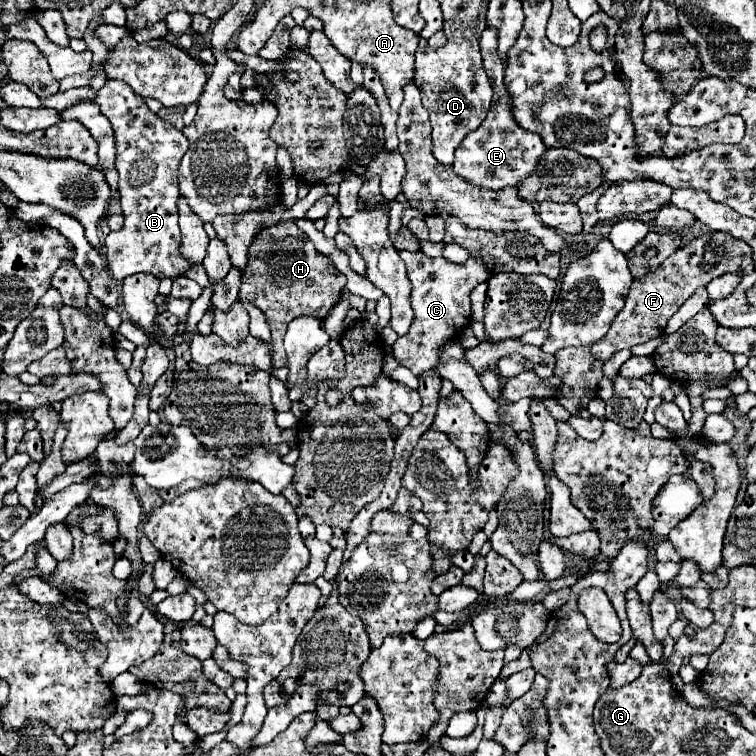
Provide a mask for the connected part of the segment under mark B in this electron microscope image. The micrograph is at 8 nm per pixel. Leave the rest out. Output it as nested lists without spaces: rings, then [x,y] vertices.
[[[107,79],[105,85],[95,93],[95,103],[101,107],[101,113],[111,121],[115,131],[115,147],[117,159],[115,169],[119,171],[119,201],[123,207],[125,225],[119,233],[109,233],[105,237],[105,253],[111,267],[111,275],[119,281],[133,273],[153,273],[155,277],[177,277],[179,273],[187,271],[187,261],[179,255],[179,225],[177,225],[177,199],[179,199],[179,183],[177,183],[177,167],[181,157],[189,149],[187,137],[175,129],[171,123],[163,121],[155,113],[149,111],[141,95],[135,95],[131,87],[123,81]]]

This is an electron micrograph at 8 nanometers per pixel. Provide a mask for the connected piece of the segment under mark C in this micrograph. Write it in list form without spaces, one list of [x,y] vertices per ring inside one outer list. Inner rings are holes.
[[[399,251],[401,259],[407,265],[407,275],[413,283],[411,293],[411,307],[415,311],[413,325],[407,335],[399,337],[391,347],[391,355],[411,369],[413,375],[421,375],[427,369],[435,369],[439,363],[441,349],[447,341],[459,337],[461,329],[465,329],[471,321],[471,301],[469,293],[475,285],[487,281],[491,273],[483,267],[483,259],[479,255],[469,255],[469,259],[461,265],[451,263],[443,257],[427,257],[425,253],[417,251]]]

